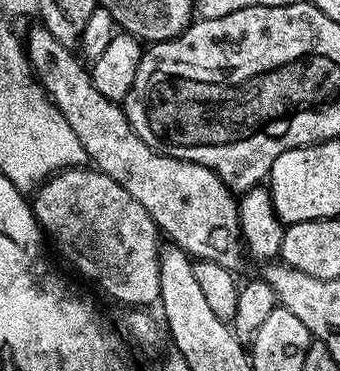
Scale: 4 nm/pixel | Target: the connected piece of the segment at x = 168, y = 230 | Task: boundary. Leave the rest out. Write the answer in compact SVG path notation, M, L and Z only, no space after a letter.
M44 26L36 27L31 29L29 37L26 35L23 40L30 69L37 83L45 89L45 95L63 114L67 126L75 130L75 138L79 138L92 167L115 178L115 182L119 182L119 186L123 186L123 190L127 190L127 194L131 194L131 198L135 198L135 202L139 202L143 210L151 214L158 229L172 243L178 244L184 252L189 253L190 257L207 262L219 262L219 266L236 269L236 264L240 262L241 256L243 257L243 245L238 197L235 193L207 166L168 156L166 152L156 152L154 148L147 146L147 142L143 142L143 138L139 138L130 126L129 120L125 117L124 107L118 101L103 98L103 94L95 90L90 69L83 63L82 57L70 45L55 42L55 38L51 38Z

